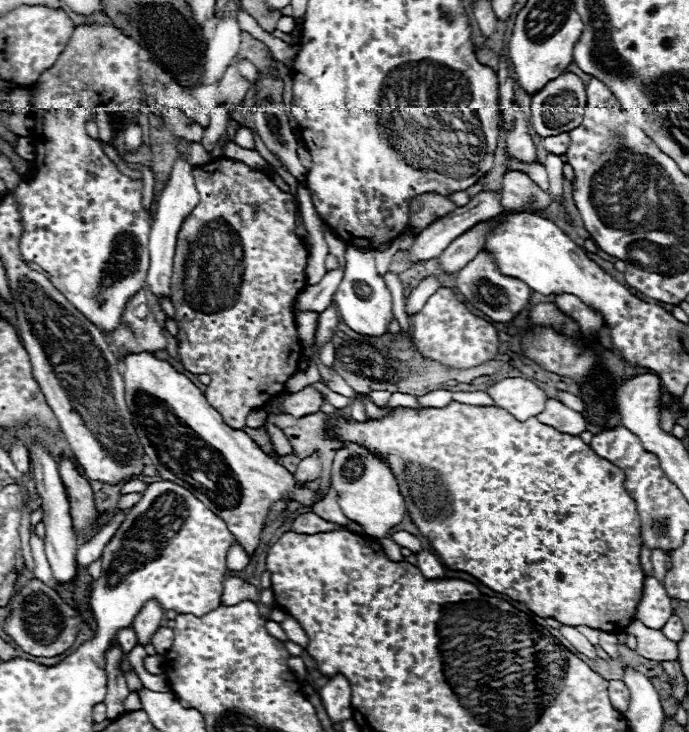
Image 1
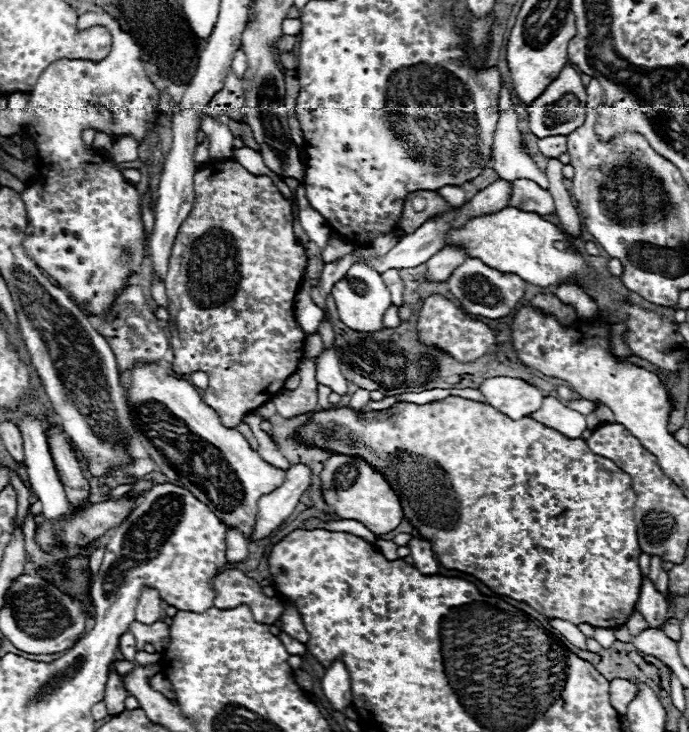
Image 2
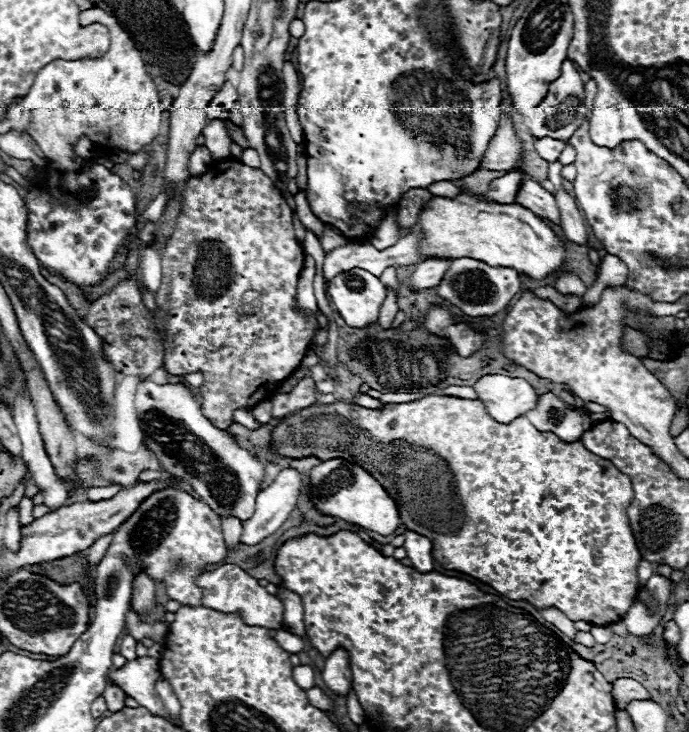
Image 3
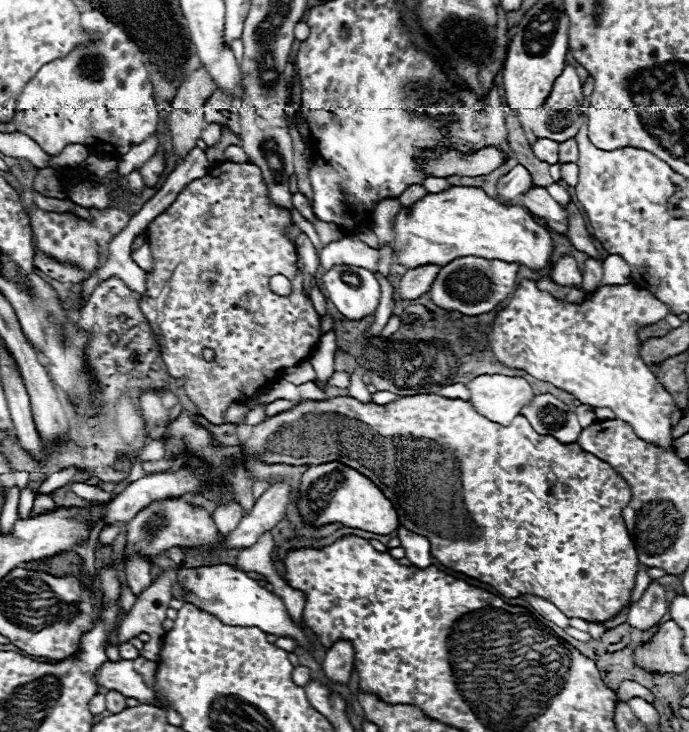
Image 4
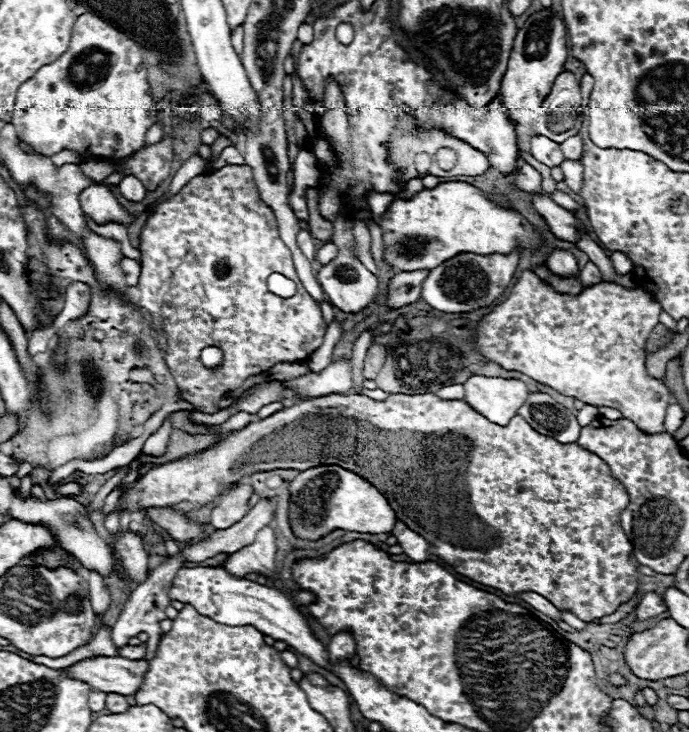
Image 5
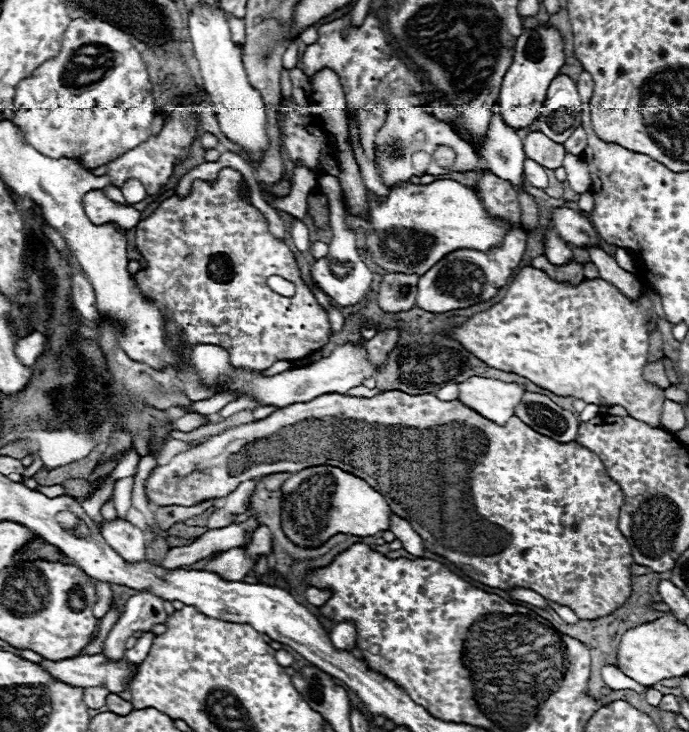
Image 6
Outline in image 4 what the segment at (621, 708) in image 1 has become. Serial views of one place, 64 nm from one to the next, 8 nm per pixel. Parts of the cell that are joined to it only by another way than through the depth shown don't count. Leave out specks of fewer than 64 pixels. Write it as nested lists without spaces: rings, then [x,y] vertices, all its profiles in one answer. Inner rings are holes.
[[[622,682],[620,690],[618,690],[618,700],[628,702],[634,696],[640,696],[640,698],[644,698],[648,702],[654,702],[654,694],[648,688],[644,688],[644,686],[636,684],[636,682]]]

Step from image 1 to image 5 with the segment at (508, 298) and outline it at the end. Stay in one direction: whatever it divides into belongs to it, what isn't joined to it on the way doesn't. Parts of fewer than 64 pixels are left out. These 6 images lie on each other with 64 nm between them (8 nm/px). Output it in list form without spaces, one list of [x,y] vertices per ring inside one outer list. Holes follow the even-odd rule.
[[[514,250],[508,256],[500,256],[500,254],[480,256],[472,252],[452,256],[450,260],[428,272],[422,284],[420,300],[424,300],[426,304],[430,304],[434,310],[440,312],[472,312],[490,306],[510,286],[518,262],[520,262],[520,250]]]

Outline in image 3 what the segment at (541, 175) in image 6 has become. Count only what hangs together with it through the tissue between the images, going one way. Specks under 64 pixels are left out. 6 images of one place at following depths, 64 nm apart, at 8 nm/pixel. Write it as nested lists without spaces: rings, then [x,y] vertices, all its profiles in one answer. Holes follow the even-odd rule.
[[[520,170],[508,172],[502,178],[496,178],[490,182],[490,190],[484,194],[484,198],[498,204],[512,204],[516,200],[516,192],[522,186],[522,180],[524,180],[524,174]]]

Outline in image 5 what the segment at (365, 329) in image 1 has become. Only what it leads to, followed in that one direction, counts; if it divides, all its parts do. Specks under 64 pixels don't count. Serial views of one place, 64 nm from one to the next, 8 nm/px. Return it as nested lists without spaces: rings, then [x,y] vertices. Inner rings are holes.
[[[340,212],[340,216],[332,222],[334,224],[334,234],[332,234],[332,242],[338,246],[338,256],[332,258],[328,264],[320,266],[320,270],[316,272],[316,280],[320,282],[324,294],[328,296],[328,300],[340,308],[342,312],[360,312],[362,308],[366,308],[378,294],[378,280],[376,276],[366,270],[366,266],[352,254],[352,246],[354,246],[354,236],[352,236],[352,222],[348,218],[344,218],[344,212]]]

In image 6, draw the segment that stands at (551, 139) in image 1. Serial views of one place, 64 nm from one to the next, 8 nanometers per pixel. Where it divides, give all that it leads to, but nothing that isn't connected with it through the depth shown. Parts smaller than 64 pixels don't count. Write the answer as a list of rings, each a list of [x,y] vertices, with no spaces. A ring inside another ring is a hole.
[[[530,132],[524,140],[524,152],[526,158],[538,162],[544,168],[556,170],[562,166],[564,160],[564,146],[558,142],[552,142],[548,136],[544,136],[542,132]]]

